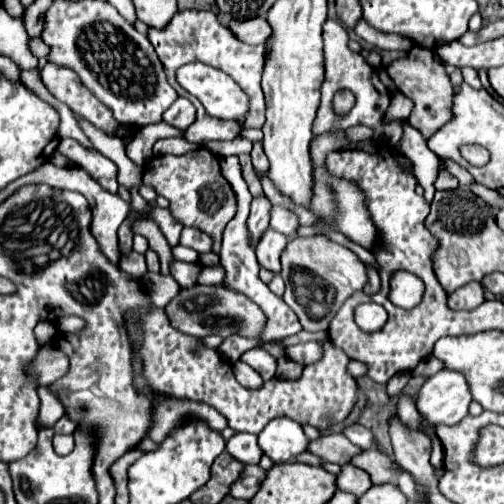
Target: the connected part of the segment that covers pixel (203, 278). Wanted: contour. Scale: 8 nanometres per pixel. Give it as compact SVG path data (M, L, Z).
M206 266L198 276L198 284L220 284L226 270L222 266Z

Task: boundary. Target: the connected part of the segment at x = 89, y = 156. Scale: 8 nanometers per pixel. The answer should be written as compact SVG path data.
M62 138L58 144L58 152L68 156L72 162L76 162L78 166L86 168L86 172L90 172L90 176L108 192L116 194L118 192L118 182L116 182L116 174L118 168L116 164L102 156L98 150L90 150L90 148L82 148L82 144L78 144L76 140L70 138Z

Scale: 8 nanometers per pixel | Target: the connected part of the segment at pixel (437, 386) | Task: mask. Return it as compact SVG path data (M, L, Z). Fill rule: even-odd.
M440 370L422 384L416 396L416 410L420 416L430 420L432 426L452 426L468 414L470 402L472 396L464 376L458 372Z

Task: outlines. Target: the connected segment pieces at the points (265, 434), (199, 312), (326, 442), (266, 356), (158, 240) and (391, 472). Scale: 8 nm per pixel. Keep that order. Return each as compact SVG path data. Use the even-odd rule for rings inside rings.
M274 418L258 434L258 446L272 462L292 462L300 452L306 450L308 438L304 436L302 426L290 418Z
M222 286L184 288L178 292L178 296L174 296L174 300L170 300L170 304L166 304L164 312L174 328L198 338L206 334L218 334L222 338L228 338L234 332L242 336L258 336L266 322L266 316L260 306L250 302L246 296L226 290Z
M322 434L316 440L310 440L310 448L314 456L318 456L322 462L336 462L340 466L348 464L348 460L360 452L344 434Z
M254 348L242 354L240 358L242 362L246 362L248 366L252 366L264 380L270 380L276 372L276 358L270 356L270 352L266 352L264 348Z
M138 220L138 224L134 226L134 234L142 234L150 242L150 248L160 256L160 272L168 274L168 242L164 240L160 228L152 220Z
M362 450L358 456L354 456L354 460L350 460L350 464L366 470L372 478L372 484L384 484L384 482L392 482L396 478L396 470L392 464L392 458L378 452L378 450Z

